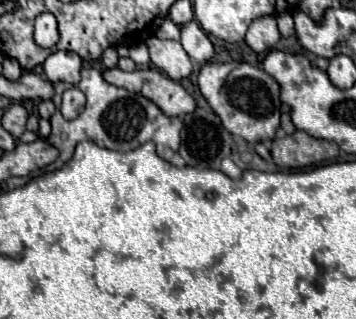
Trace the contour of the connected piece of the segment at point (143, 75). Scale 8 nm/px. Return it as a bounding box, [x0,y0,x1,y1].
[102,68,196,116]

